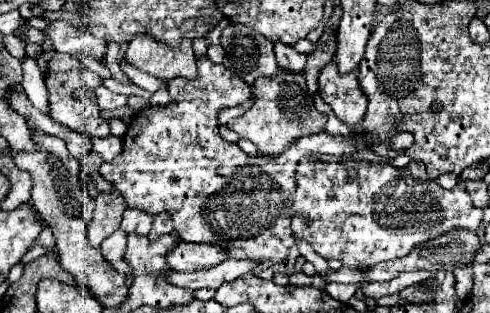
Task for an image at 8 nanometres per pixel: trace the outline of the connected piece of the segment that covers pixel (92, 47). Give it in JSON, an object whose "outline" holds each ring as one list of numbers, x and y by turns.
{"outline":[[63,19,49,21,49,25,43,29,43,35,51,39,55,51,59,53,85,53,93,59,105,57,105,43,95,39,89,31,79,31,75,27,69,27]]}

